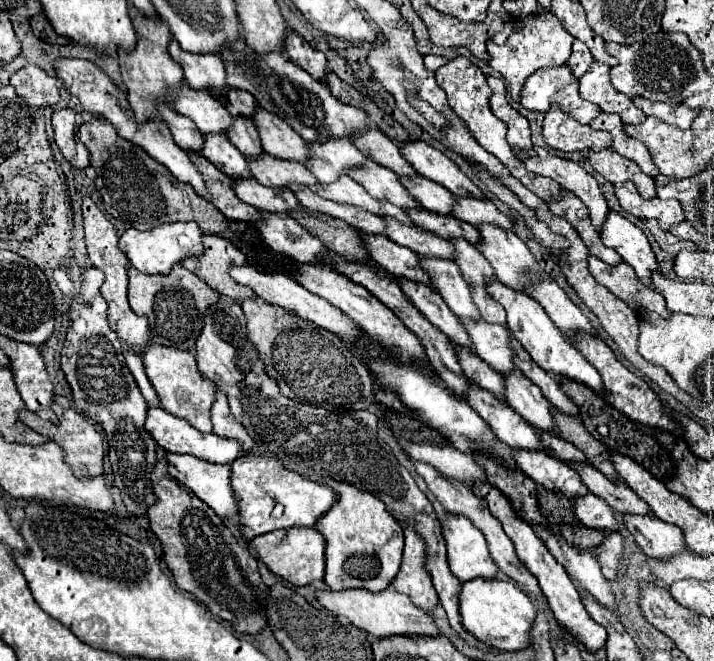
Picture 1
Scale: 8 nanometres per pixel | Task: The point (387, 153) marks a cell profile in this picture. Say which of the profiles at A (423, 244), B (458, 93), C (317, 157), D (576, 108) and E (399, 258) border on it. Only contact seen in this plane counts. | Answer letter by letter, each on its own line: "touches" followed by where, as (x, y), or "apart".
A: apart
B: apart
C: touches (357, 148)
D: apart
E: apart

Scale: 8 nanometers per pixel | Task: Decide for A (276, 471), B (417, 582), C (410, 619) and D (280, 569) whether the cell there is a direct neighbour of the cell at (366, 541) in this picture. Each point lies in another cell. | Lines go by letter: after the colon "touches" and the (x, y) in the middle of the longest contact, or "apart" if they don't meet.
A: touches (332, 503)
B: touches (401, 555)
C: touches (359, 588)
D: touches (324, 549)

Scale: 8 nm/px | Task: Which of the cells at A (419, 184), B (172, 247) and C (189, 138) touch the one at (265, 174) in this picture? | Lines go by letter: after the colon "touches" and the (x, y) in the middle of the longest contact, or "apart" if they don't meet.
A: apart
B: apart
C: apart

